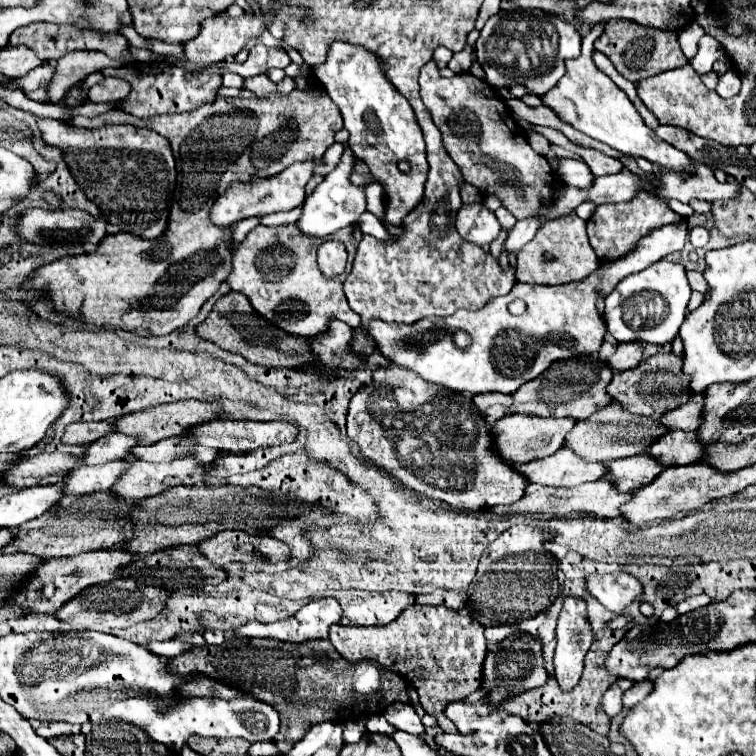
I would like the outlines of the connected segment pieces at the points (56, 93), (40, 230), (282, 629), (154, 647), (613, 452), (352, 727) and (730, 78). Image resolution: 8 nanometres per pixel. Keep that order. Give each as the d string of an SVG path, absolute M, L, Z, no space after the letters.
M74 51L64 55L56 63L56 73L48 87L50 103L60 103L64 93L78 81L82 81L88 73L100 71L104 67L118 67L124 65L124 59L110 59L104 53L96 51Z
M26 209L18 219L18 233L22 239L34 245L54 245L54 247L96 247L106 237L106 219L92 217L80 209Z
M312 599L294 617L274 621L274 623L258 623L250 621L238 633L238 637L268 637L288 643L302 643L310 639L326 639L328 627L340 621L340 605L336 599Z
M172 639L172 641L162 641L162 643L148 643L146 645L152 653L158 653L160 657L178 657L182 653L188 653L194 649L192 643L188 641L180 641L180 639Z
M616 401L610 403L608 407L592 413L588 419L576 421L572 431L566 435L566 447L574 449L576 455L580 455L586 461L612 461L612 459L624 459L642 453L652 445L656 439L666 435L670 429L664 427L658 419L648 419L640 415L630 415L626 413Z
M348 721L348 723L344 723L344 743L356 743L362 735L366 733L366 727L364 727L364 723L360 723L360 721Z
M728 69L724 75L720 75L720 81L714 89L720 97L734 97L740 91L740 77L734 69Z

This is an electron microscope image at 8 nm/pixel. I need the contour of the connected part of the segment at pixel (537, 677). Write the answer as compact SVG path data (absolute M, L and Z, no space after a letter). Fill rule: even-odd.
M520 633L520 635L514 635L512 639L506 639L500 645L500 651L488 653L482 687L488 689L490 701L494 705L498 705L504 697L510 697L514 693L522 693L522 691L544 685L546 677L548 677L548 671L544 667L544 659L542 659L542 643L528 633L524 633L524 635ZM492 687L496 687L496 693L492 693Z

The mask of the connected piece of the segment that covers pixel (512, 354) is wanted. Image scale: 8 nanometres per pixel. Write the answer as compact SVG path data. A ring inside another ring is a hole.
M686 221L664 225L644 237L634 251L618 261L600 265L600 269L584 281L554 287L516 283L508 295L492 299L478 311L460 309L450 317L426 317L412 325L396 325L376 319L370 321L368 333L382 357L412 369L426 381L440 383L460 393L514 393L522 383L532 381L558 359L568 359L580 353L596 353L606 333L606 325L598 319L596 311L598 291L606 295L626 275L642 271L670 253L682 251L686 235ZM514 299L524 299L528 303L526 313L520 317L508 313L508 303ZM456 329L462 329L472 337L472 345L466 351L460 351L452 343L452 333Z

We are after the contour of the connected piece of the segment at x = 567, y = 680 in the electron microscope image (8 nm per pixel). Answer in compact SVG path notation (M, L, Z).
M564 597L556 627L556 655L554 675L564 691L578 685L584 655L592 645L592 627L586 617L586 601L578 597Z

